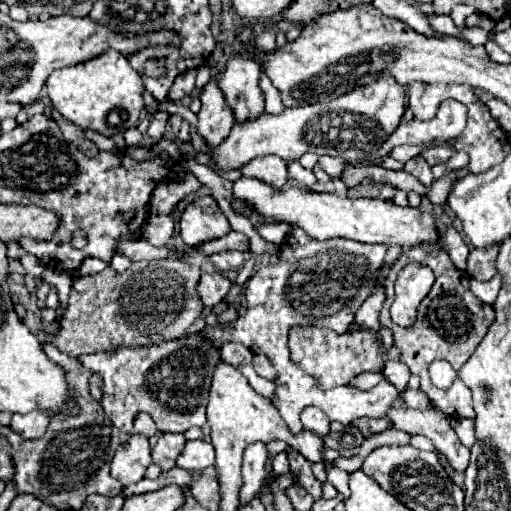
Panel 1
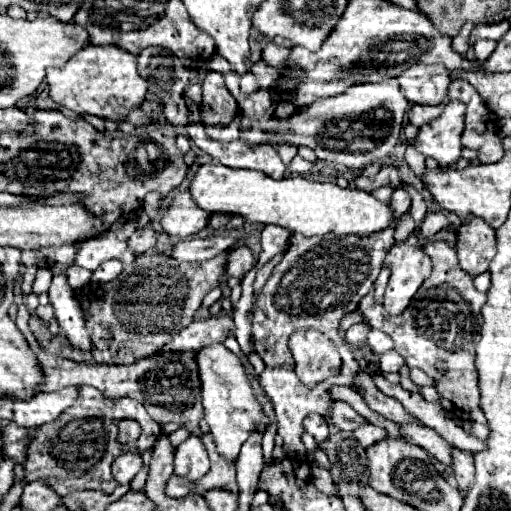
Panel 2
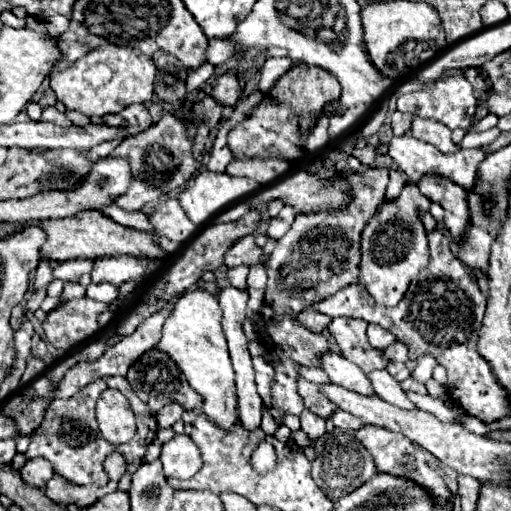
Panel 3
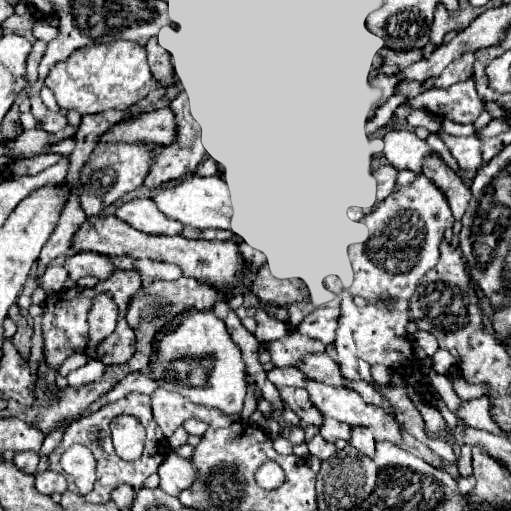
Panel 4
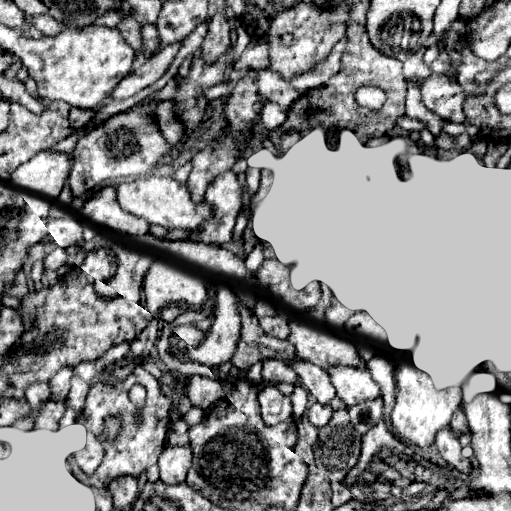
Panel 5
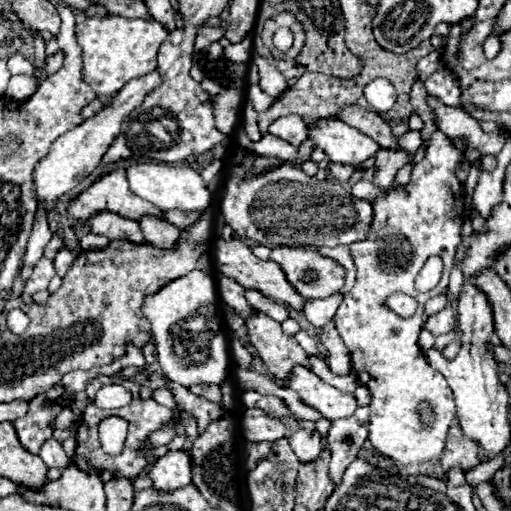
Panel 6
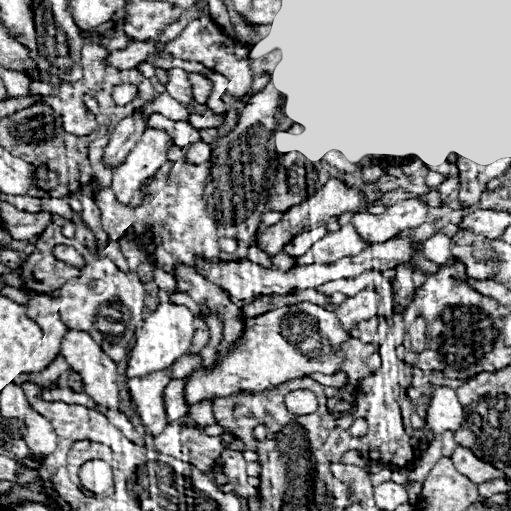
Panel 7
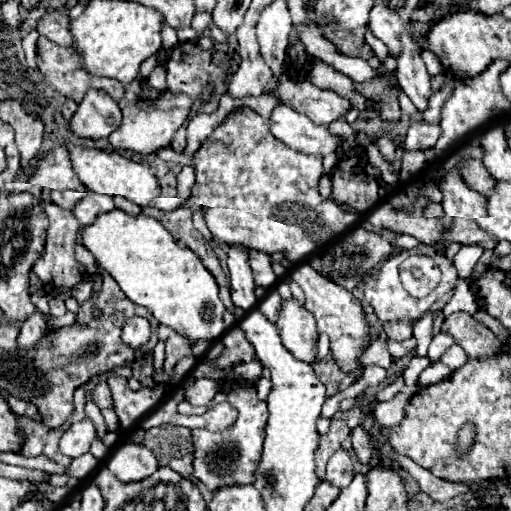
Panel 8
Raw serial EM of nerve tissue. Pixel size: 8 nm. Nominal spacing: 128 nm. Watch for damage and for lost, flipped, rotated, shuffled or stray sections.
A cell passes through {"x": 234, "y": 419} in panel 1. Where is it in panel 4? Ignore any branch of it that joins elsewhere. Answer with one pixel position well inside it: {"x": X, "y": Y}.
{"x": 203, "y": 334}

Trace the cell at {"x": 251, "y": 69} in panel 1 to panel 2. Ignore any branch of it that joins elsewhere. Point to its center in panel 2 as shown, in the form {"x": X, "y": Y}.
{"x": 222, "y": 4}

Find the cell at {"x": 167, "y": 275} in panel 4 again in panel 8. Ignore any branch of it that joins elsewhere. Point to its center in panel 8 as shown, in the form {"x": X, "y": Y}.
{"x": 89, "y": 209}

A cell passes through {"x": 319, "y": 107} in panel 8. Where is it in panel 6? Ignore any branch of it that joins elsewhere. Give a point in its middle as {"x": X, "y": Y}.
{"x": 372, "y": 124}

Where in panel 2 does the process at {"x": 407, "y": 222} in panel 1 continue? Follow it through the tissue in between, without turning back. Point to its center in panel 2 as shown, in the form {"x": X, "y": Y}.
{"x": 307, "y": 208}

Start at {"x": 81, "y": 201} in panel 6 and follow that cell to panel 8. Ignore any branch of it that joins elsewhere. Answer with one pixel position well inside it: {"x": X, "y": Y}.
{"x": 55, "y": 174}

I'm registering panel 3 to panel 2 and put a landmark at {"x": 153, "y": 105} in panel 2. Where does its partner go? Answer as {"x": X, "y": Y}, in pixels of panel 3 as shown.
{"x": 161, "y": 115}

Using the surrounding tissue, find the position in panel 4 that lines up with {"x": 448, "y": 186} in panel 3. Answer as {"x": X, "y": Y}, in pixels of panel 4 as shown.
{"x": 458, "y": 190}

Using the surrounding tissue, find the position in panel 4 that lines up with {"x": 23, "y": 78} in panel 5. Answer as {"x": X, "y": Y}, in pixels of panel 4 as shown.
{"x": 39, "y": 82}

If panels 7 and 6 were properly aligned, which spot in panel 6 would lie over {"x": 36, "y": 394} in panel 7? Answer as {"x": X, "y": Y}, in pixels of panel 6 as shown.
{"x": 66, "y": 73}

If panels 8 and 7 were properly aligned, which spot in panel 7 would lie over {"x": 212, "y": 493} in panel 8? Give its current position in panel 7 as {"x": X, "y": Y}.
{"x": 491, "y": 356}

